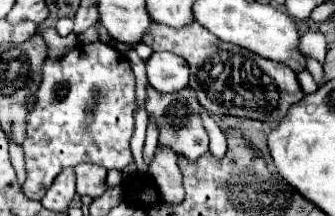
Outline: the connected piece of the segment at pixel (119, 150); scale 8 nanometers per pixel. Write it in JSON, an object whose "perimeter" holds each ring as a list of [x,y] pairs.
{"perimeter":[[[93,42],[87,46],[77,44],[59,64],[45,60],[43,80],[37,92],[37,104],[27,116],[27,140],[23,142],[25,162],[27,162],[27,180],[23,182],[23,194],[31,200],[41,200],[47,188],[53,184],[55,176],[65,168],[75,168],[77,164],[91,162],[107,170],[123,170],[131,162],[129,140],[135,130],[135,74],[127,58],[123,58],[113,46],[103,42]]]}

